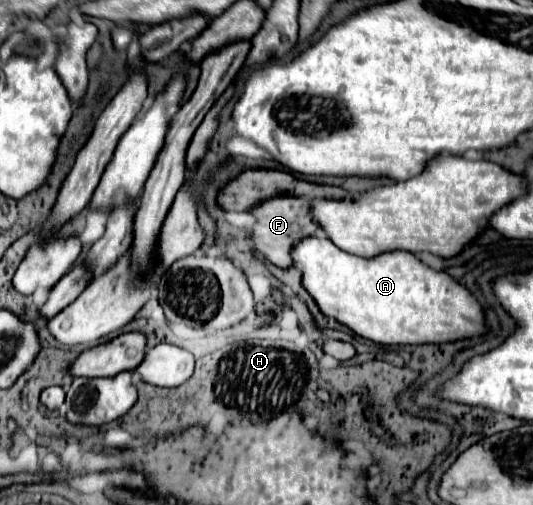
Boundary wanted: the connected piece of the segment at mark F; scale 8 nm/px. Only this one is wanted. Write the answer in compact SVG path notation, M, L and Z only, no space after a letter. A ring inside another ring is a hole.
M275 197L275 199L269 199L267 203L257 205L251 213L257 217L257 225L251 231L255 249L259 253L263 253L273 265L283 267L283 269L293 265L291 247L299 239L315 235L319 229L315 219L311 219L311 199L307 199L307 197Z

